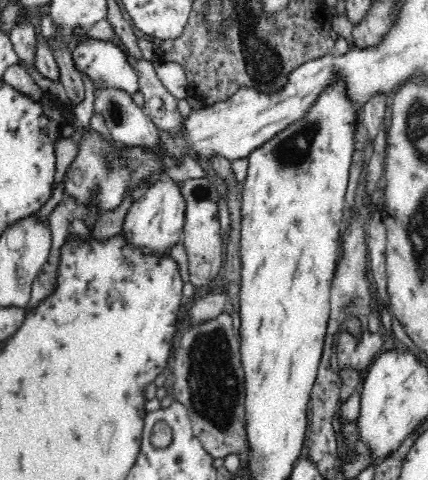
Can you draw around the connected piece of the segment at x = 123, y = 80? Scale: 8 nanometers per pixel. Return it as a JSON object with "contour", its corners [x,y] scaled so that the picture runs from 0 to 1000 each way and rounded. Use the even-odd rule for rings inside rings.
{"contour":[[[213,81],[182,92],[168,110],[173,133],[203,173],[280,181],[306,198],[327,190],[325,158],[294,117],[262,90]]]}

